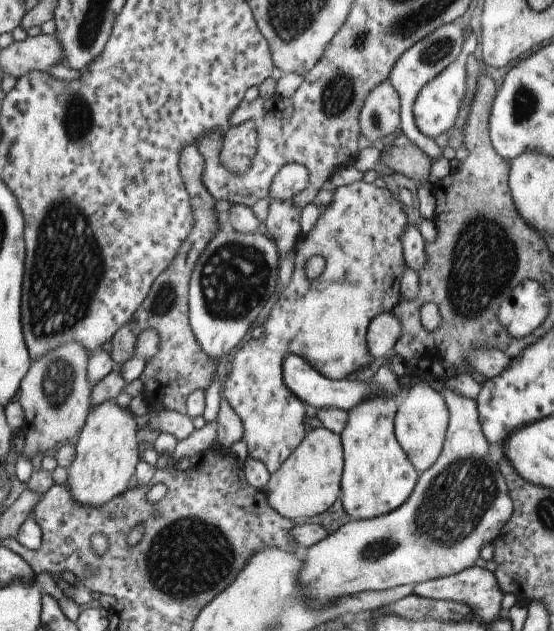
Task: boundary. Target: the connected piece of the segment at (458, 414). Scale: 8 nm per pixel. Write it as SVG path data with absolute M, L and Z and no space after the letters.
M428 379L429 385L444 399L448 411L448 426L442 450L433 465L418 474L417 483L403 505L389 513L364 520L350 519L332 534L307 548L298 571L298 584L308 605L323 610L342 596L384 590L401 584L418 584L425 580L444 578L478 563L479 550L492 543L512 514L512 501L499 471L497 459L489 455L489 442L483 435L474 399L461 396L443 385L443 381Z

